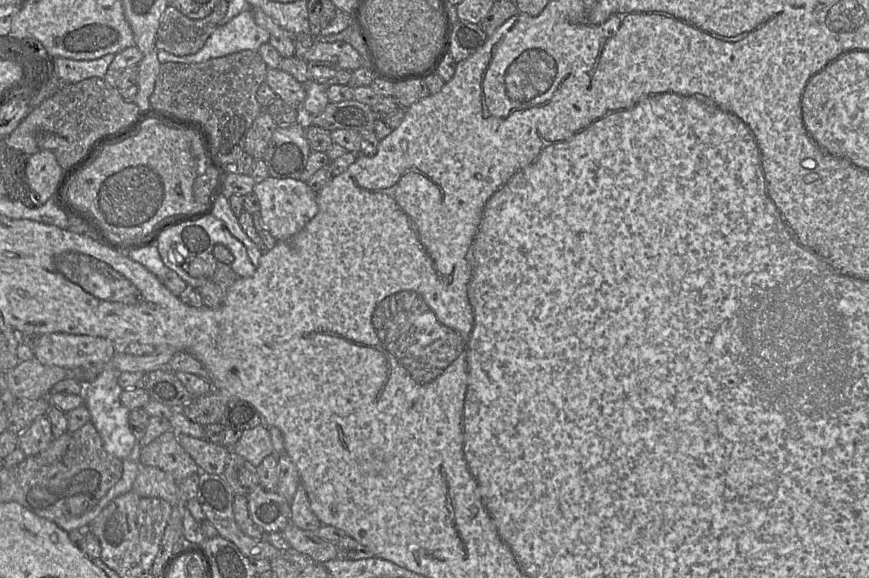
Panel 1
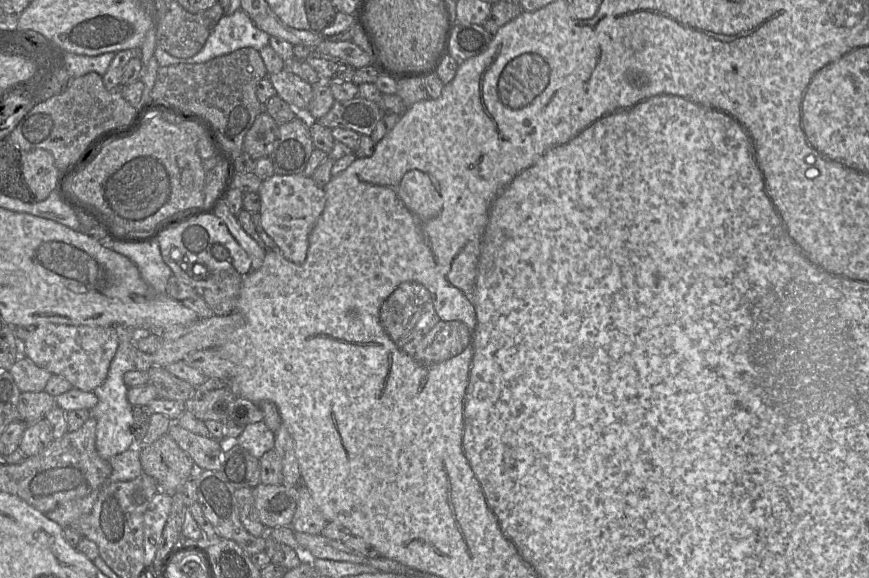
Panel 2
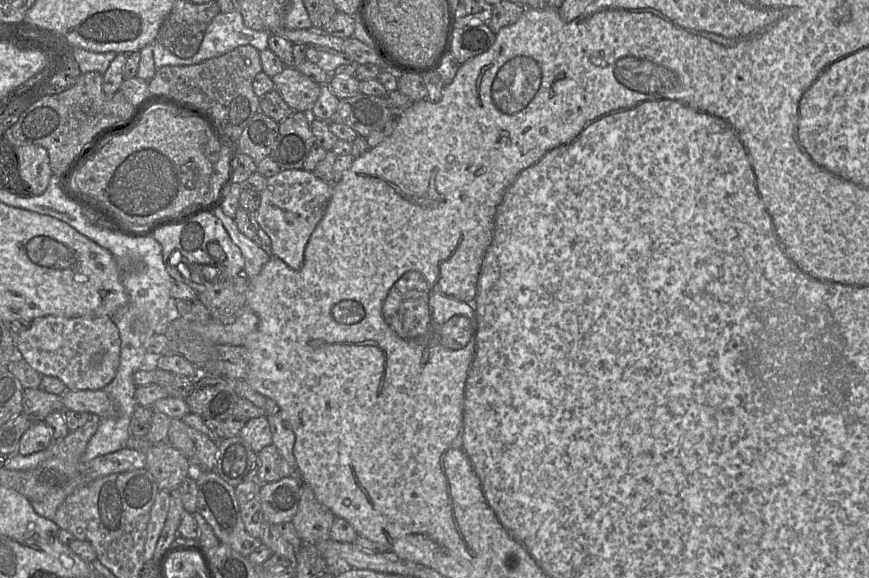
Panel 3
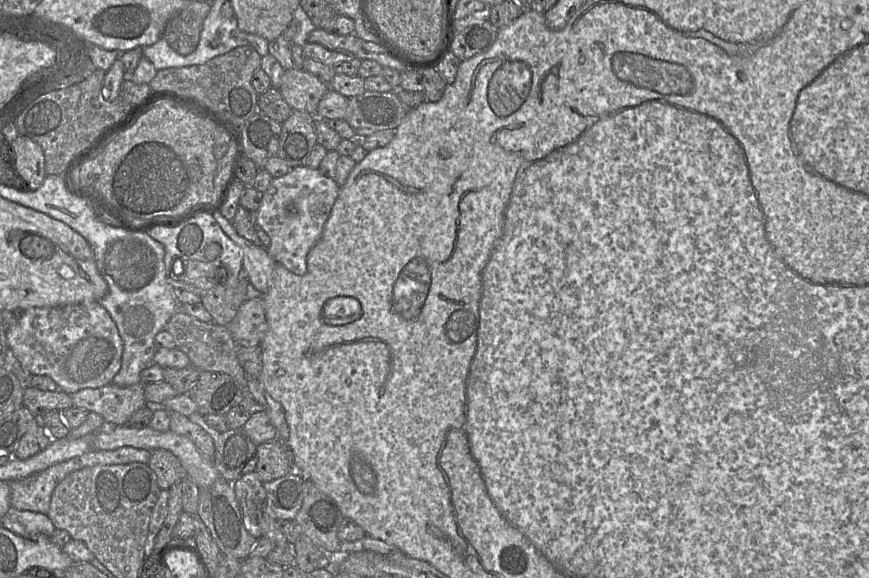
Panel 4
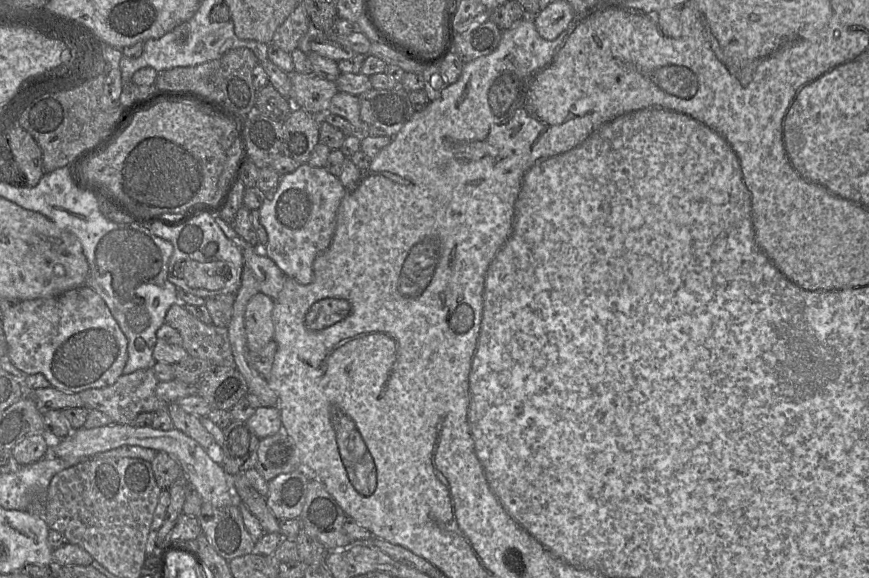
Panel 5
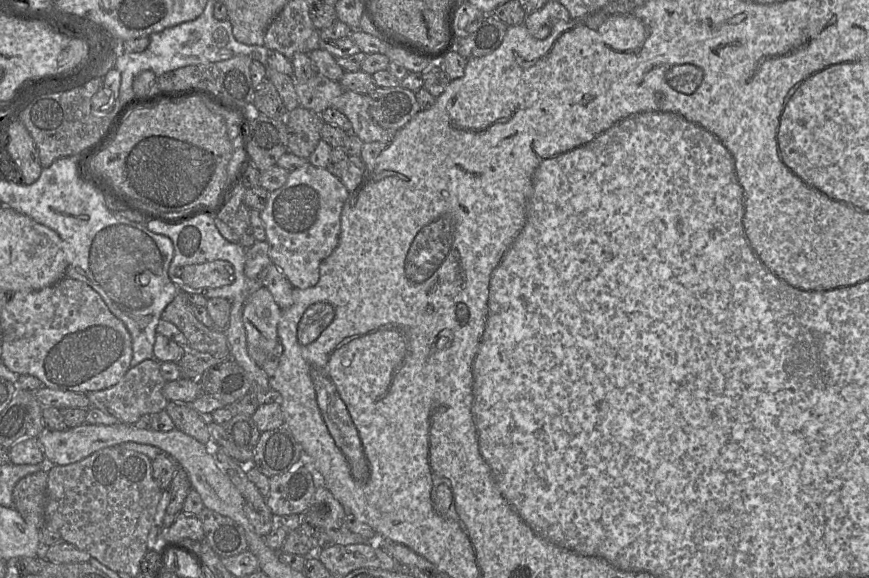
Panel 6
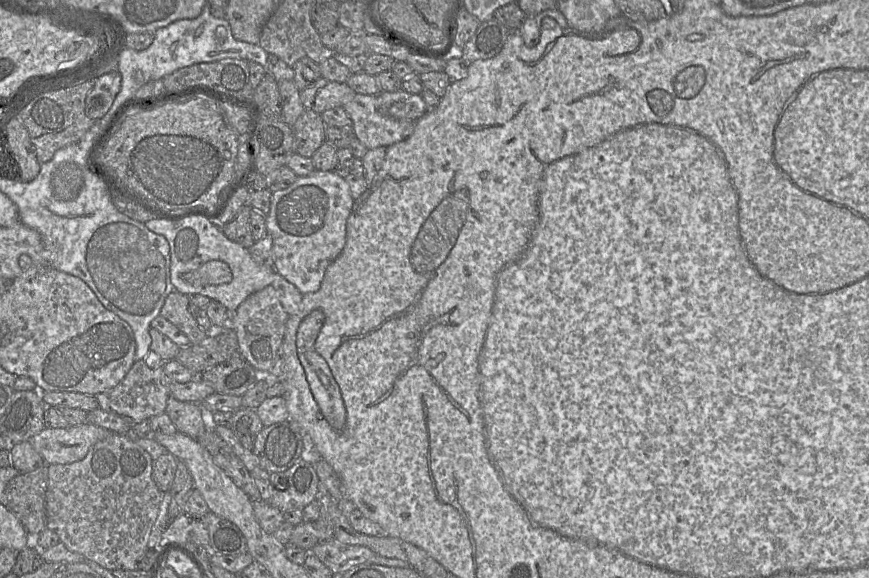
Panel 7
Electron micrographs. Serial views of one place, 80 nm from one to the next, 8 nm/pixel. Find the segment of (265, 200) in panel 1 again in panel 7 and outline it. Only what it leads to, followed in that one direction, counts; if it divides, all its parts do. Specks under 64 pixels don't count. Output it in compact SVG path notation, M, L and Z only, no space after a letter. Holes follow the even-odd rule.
M314 170L310 175L298 177L288 188L272 193L270 211L266 216L267 234L273 240L273 267L302 294L320 289L329 265L340 255L346 244L346 224L354 199L345 179L333 171Z

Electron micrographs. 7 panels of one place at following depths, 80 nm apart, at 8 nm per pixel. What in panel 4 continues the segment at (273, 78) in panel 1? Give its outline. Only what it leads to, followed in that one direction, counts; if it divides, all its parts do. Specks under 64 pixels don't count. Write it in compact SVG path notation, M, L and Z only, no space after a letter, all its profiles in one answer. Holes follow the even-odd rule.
M295 67L284 71L279 87L280 93L292 110L315 116L319 102L328 90L328 84L323 83L313 74Z

